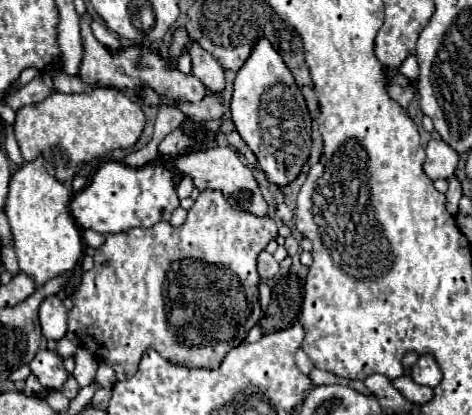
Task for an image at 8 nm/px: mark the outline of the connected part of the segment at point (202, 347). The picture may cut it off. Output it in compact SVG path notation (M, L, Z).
M206 189L194 201L194 207L180 227L160 221L148 229L136 227L124 233L106 235L104 245L96 249L94 267L82 275L82 283L72 295L74 307L68 311L68 329L80 331L84 347L110 363L118 379L130 379L136 373L138 361L148 347L176 365L216 369L226 353L240 345L248 329L262 317L256 257L276 237L278 225L270 215L260 217L236 209L220 191Z

